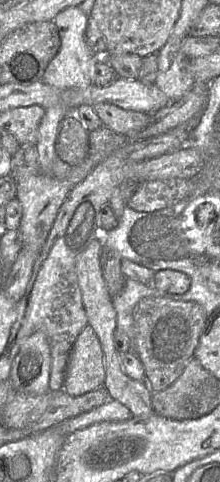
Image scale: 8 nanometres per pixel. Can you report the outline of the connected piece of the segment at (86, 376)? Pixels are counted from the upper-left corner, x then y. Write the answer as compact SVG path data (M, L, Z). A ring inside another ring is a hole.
M87 324L76 338L69 354L63 390L81 396L104 386L106 369L100 341Z

